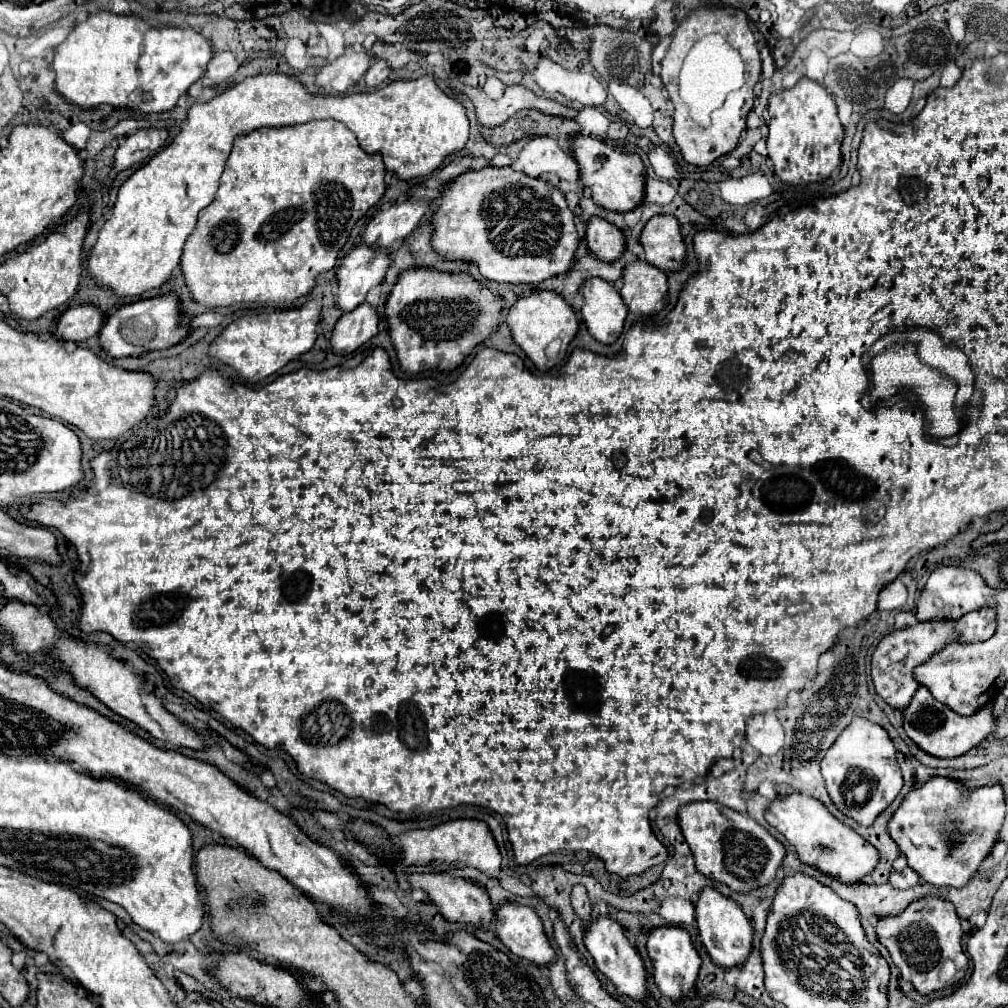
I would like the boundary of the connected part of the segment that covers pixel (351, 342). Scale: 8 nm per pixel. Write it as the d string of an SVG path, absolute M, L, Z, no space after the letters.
M366 301L360 303L358 309L342 313L332 333L332 349L336 355L348 355L356 351L360 345L378 335L380 317L372 305Z

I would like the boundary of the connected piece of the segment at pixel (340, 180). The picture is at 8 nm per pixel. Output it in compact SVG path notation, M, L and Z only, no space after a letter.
M312 119L308 123L290 125L290 127L276 127L276 129L266 127L266 129L256 129L250 135L238 137L234 141L234 149L232 149L232 153L226 161L218 193L216 193L214 201L200 211L196 229L192 231L192 237L184 247L182 273L184 273L186 285L188 285L194 301L208 305L208 307L218 307L218 305L234 305L234 303L242 303L242 301L286 303L286 301L296 301L298 297L304 297L314 287L316 275L330 271L338 263L338 253L344 247L344 243L348 241L348 235L350 235L352 227L356 225L356 221L372 205L376 205L382 199L384 189L386 189L384 175L386 175L386 169L384 169L380 155L366 155L362 151L362 147L358 145L356 135L344 123L338 123L338 121L332 121L332 119Z

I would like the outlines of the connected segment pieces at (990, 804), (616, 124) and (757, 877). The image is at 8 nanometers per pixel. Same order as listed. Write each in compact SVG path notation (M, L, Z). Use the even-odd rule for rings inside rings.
M932 777L904 797L888 823L888 835L906 855L908 867L926 883L936 887L962 887L974 877L978 865L996 843L1004 813L1006 803L1000 785L968 791L954 779Z
M614 119L612 123L610 123L610 127L608 127L608 137L610 139L626 139L628 137L628 127L626 127L626 123L624 121L618 121L618 119Z
M704 801L680 807L678 825L682 835L686 837L686 843L692 849L696 869L706 877L712 875L716 881L726 883L732 891L746 893L750 889L770 883L786 855L784 845L778 839L774 839L752 817L740 815L738 811L720 803Z

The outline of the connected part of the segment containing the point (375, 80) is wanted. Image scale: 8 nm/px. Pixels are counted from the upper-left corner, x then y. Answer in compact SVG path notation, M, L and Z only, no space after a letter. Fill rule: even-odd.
M376 59L376 61L370 65L370 69L366 71L364 81L366 81L366 85L368 85L368 87L380 87L380 85L388 79L388 75L390 75L390 73L392 73L392 69L388 67L388 63L386 63L386 61Z

